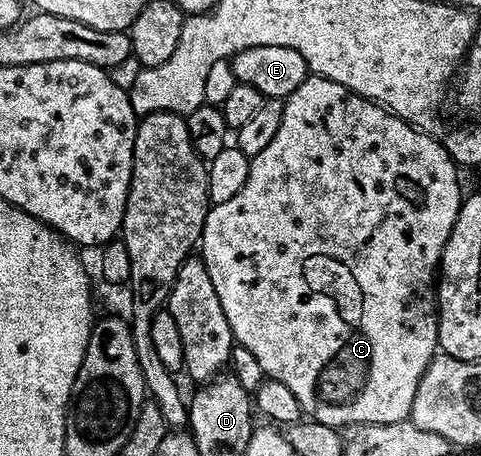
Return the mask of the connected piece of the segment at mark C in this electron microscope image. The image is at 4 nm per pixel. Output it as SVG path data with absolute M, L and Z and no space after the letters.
M310 75L305 78L303 83L299 83L299 87L295 87L295 91L291 91L289 97L284 98L284 103L283 119L279 122L279 131L275 134L275 139L271 139L271 143L267 143L264 151L259 151L259 155L251 158L247 183L243 183L243 188L239 190L239 195L234 195L231 199L227 199L227 203L219 203L210 208L207 219L203 223L203 231L201 232L199 258L205 264L207 273L211 277L212 286L215 287L215 293L222 303L223 312L230 323L234 342L247 347L247 351L251 351L251 355L255 355L255 359L259 359L259 367L263 367L266 377L279 379L279 383L285 384L295 394L295 399L299 399L299 407L306 418L318 421L319 423L327 423L334 427L399 423L406 420L412 414L413 400L415 399L415 391L419 387L419 379L423 379L423 371L427 371L427 367L433 362L434 356L439 349L437 343L437 310L439 306L435 292L435 278L439 273L445 244L455 227L455 219L461 210L463 192L461 193L461 185L457 182L459 166L453 160L453 156L445 149L444 144L438 138L436 141L429 134L429 131L409 124L409 122L401 117L397 117L394 113L389 112L384 105L379 105L375 101L370 101L368 97L361 97L355 91L343 87L343 83L335 83L326 77Z

